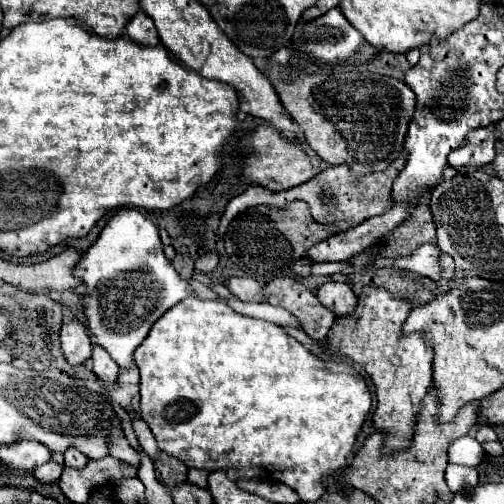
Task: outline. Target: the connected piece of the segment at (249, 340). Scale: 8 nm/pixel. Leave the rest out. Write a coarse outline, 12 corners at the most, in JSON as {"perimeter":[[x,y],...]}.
{"perimeter":[[185,297],[133,355],[161,451],[317,501],[367,381]]}

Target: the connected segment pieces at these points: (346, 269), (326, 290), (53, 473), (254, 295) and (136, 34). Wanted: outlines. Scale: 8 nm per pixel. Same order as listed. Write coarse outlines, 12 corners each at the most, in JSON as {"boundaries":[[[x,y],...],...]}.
{"boundaries":[[[319,263],[313,265],[313,275],[351,273],[345,263]],[[323,283],[317,299],[339,315],[349,315],[357,295],[347,283]],[[53,459],[33,471],[41,483],[55,483],[63,465]],[[231,277],[225,285],[241,301],[261,303],[263,283]],[[137,11],[125,25],[129,39],[157,45],[153,21]]]}

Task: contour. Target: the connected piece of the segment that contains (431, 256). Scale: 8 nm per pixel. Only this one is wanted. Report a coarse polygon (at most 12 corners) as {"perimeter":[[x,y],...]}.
{"perimeter":[[423,245],[401,259],[379,259],[377,267],[395,265],[441,279],[439,249]]}

